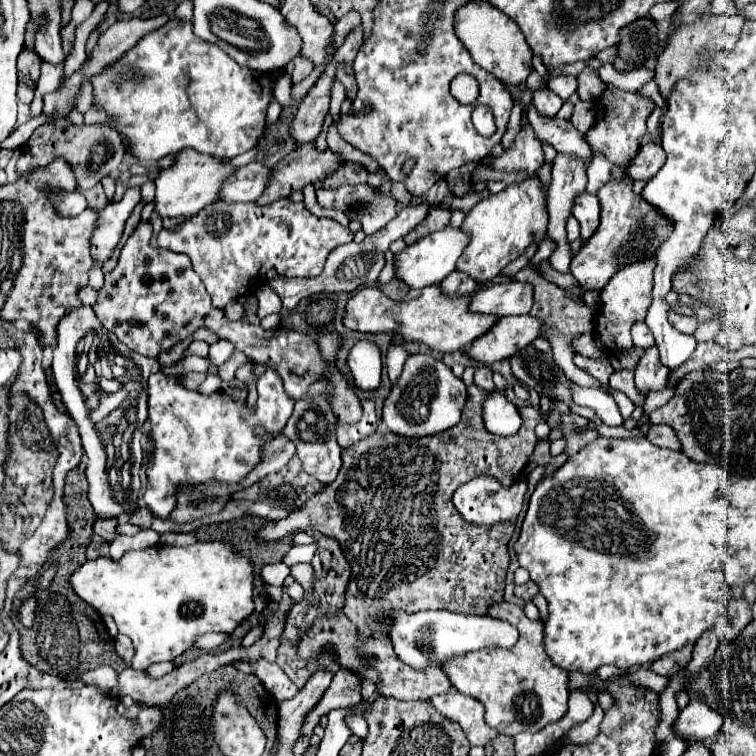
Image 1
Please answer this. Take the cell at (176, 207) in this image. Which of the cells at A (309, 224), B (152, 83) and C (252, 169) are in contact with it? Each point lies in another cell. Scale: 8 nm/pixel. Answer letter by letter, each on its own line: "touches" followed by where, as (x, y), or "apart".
A: touches (202, 208)
B: touches (201, 152)
C: touches (225, 182)

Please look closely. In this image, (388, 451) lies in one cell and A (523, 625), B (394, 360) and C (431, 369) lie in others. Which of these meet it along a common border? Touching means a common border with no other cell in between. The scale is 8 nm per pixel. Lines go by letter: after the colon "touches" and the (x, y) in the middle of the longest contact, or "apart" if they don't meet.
A: touches (493, 605)
B: apart
C: touches (435, 433)

